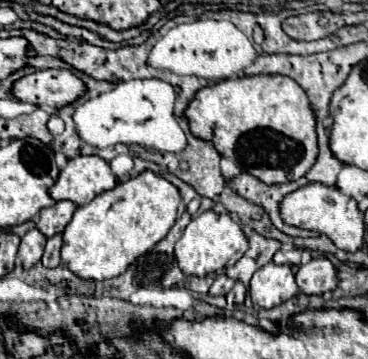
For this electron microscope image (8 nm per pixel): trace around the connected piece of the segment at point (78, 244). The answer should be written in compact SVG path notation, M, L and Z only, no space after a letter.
M150 170L118 182L112 190L98 194L90 204L76 208L62 234L62 262L84 280L116 278L168 234L178 218L180 204L178 188Z

